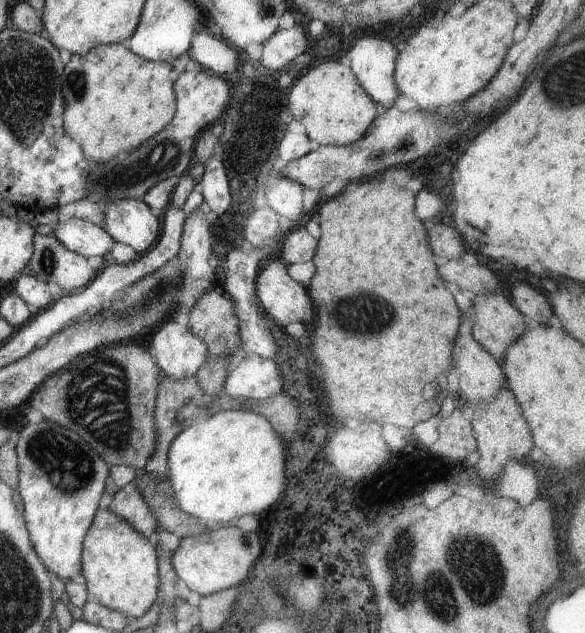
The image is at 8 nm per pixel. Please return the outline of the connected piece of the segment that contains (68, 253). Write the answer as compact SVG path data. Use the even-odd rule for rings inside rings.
M53 232L47 236L34 235L32 246L29 264L34 276L58 284L63 292L84 290L98 274L91 260L62 246Z

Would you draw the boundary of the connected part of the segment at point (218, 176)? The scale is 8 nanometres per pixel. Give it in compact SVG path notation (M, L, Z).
M214 154L206 162L204 176L199 182L199 190L203 196L205 209L216 212L218 216L224 214L232 204L226 171L220 154Z

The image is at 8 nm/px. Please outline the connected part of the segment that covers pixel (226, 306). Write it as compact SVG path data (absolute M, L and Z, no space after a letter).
M212 287L201 297L198 297L198 302L195 302L190 310L187 327L190 332L194 333L194 336L198 336L200 340L206 342L210 359L234 356L234 352L238 347L241 347L242 340L238 334L239 320L236 316L236 306L229 295L216 287Z

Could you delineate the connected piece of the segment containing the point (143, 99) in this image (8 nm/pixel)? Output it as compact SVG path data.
M105 44L85 56L73 55L63 72L68 72L62 74L62 94L66 98L63 125L92 163L102 164L116 154L136 150L134 146L142 146L176 116L169 61L149 61L136 56L124 44Z

